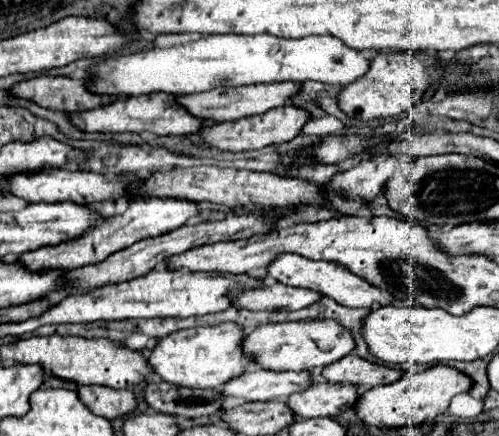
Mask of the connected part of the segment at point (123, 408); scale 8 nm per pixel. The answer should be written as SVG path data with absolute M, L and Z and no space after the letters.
M77 386L77 394L93 414L103 416L107 420L125 416L137 406L135 394L129 390L117 390L105 386Z

